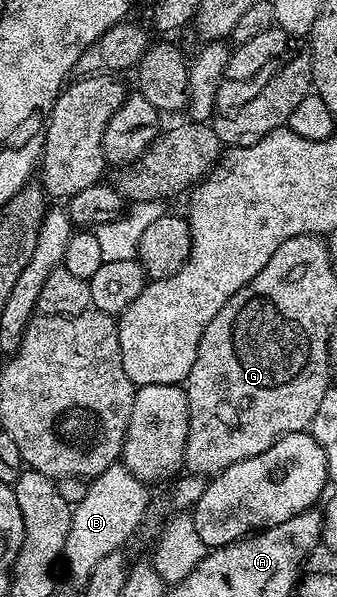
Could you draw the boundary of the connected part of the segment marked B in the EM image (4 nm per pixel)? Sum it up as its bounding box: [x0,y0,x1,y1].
[63,464,149,580]

